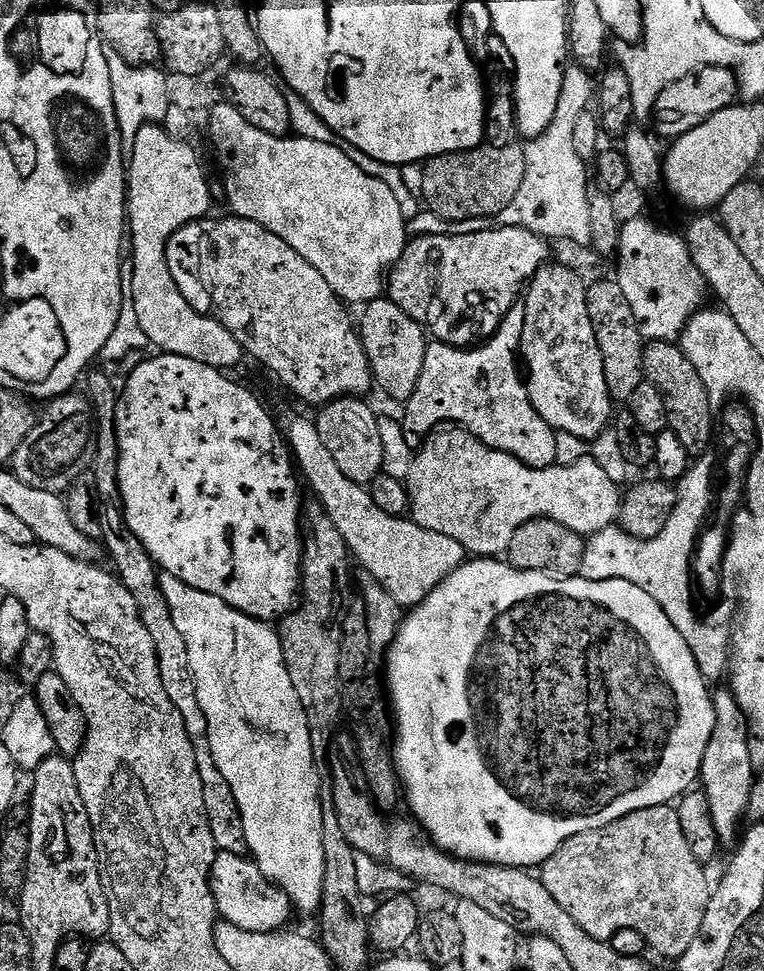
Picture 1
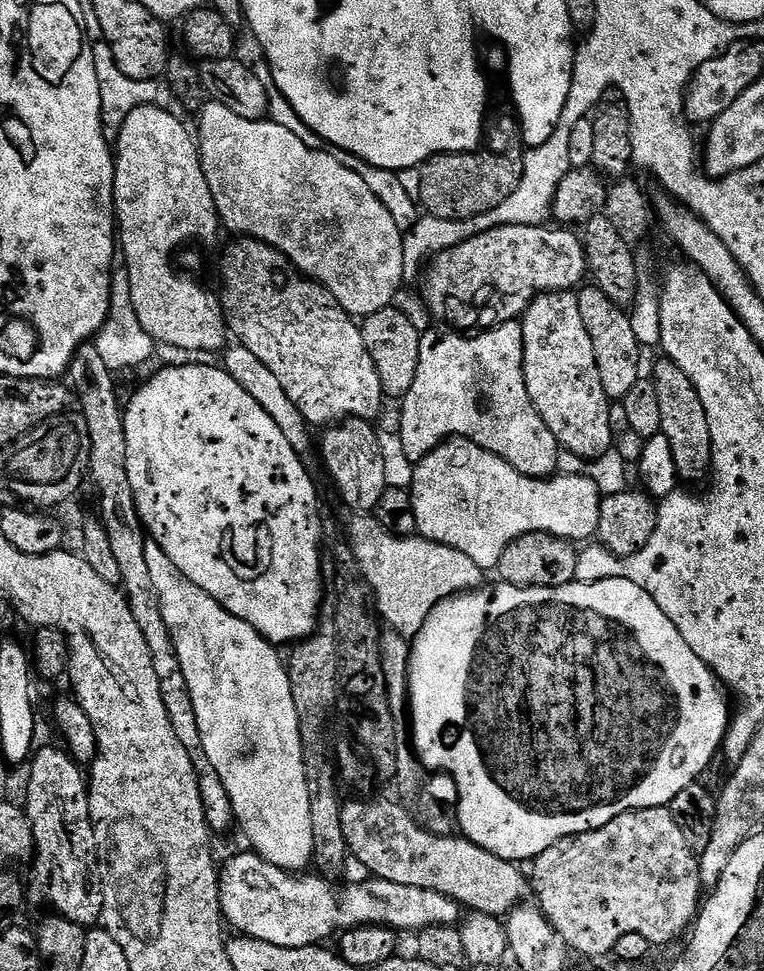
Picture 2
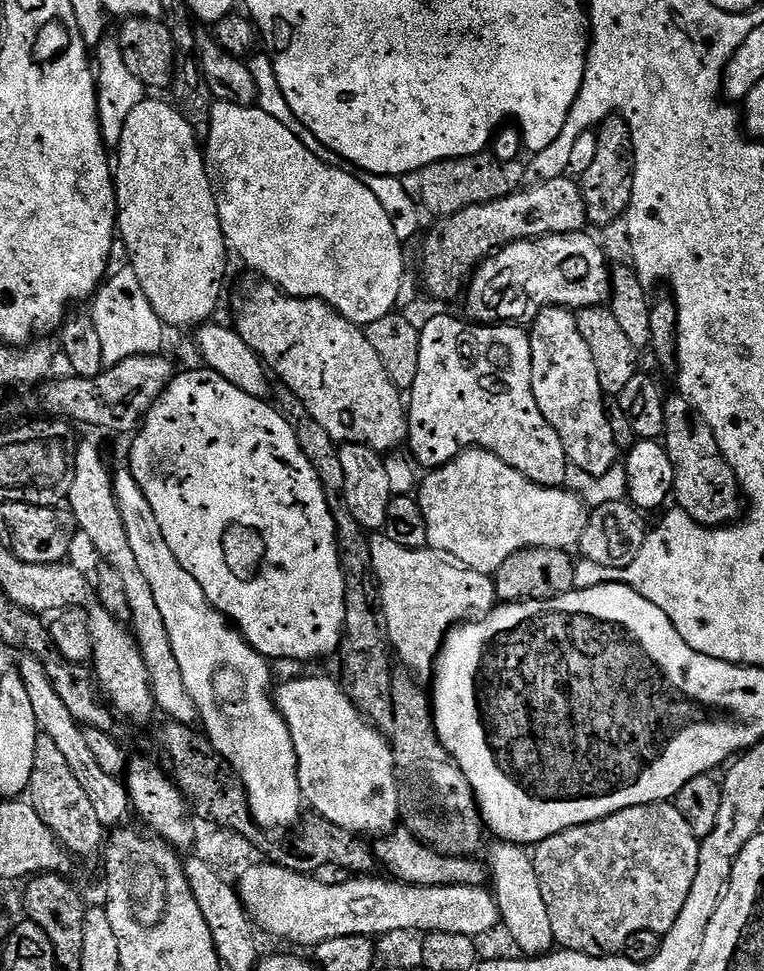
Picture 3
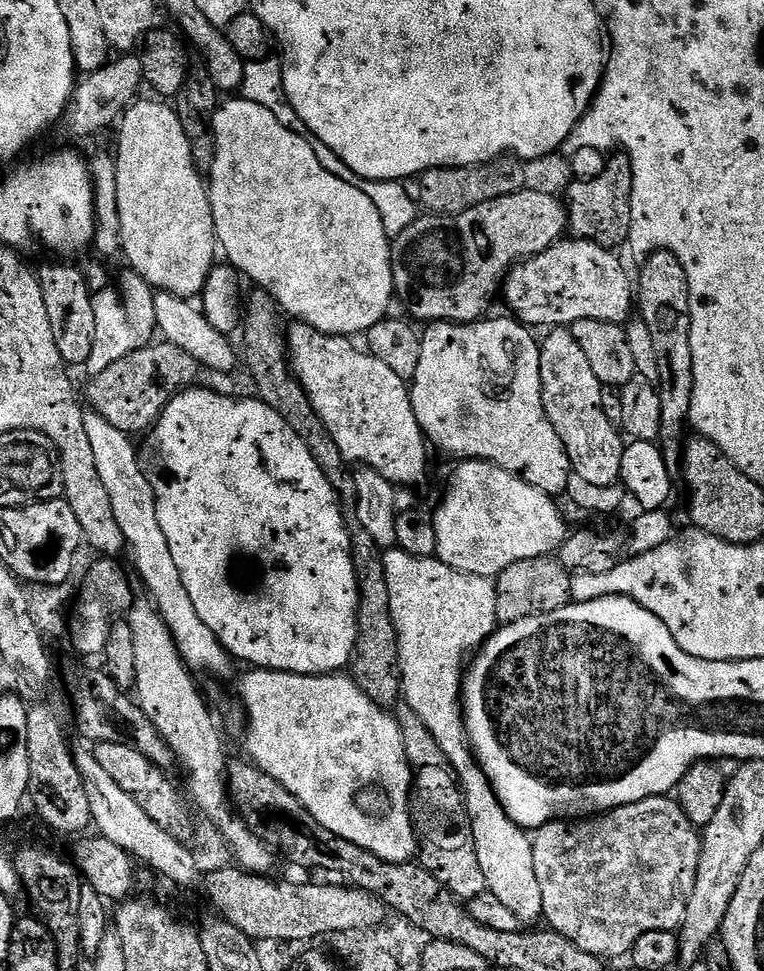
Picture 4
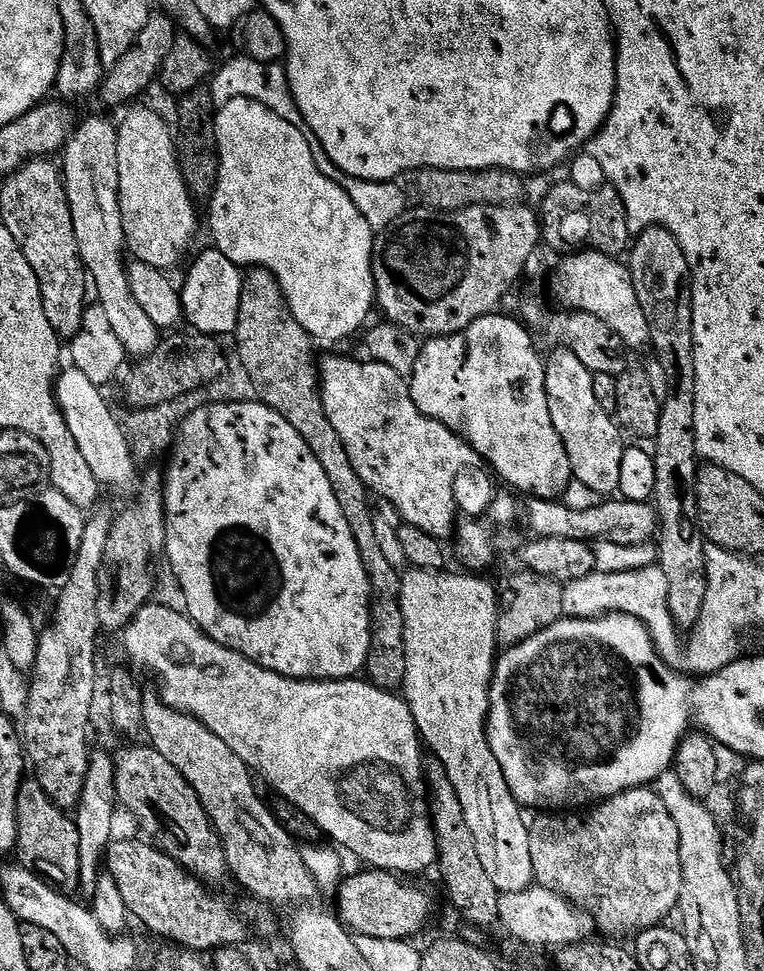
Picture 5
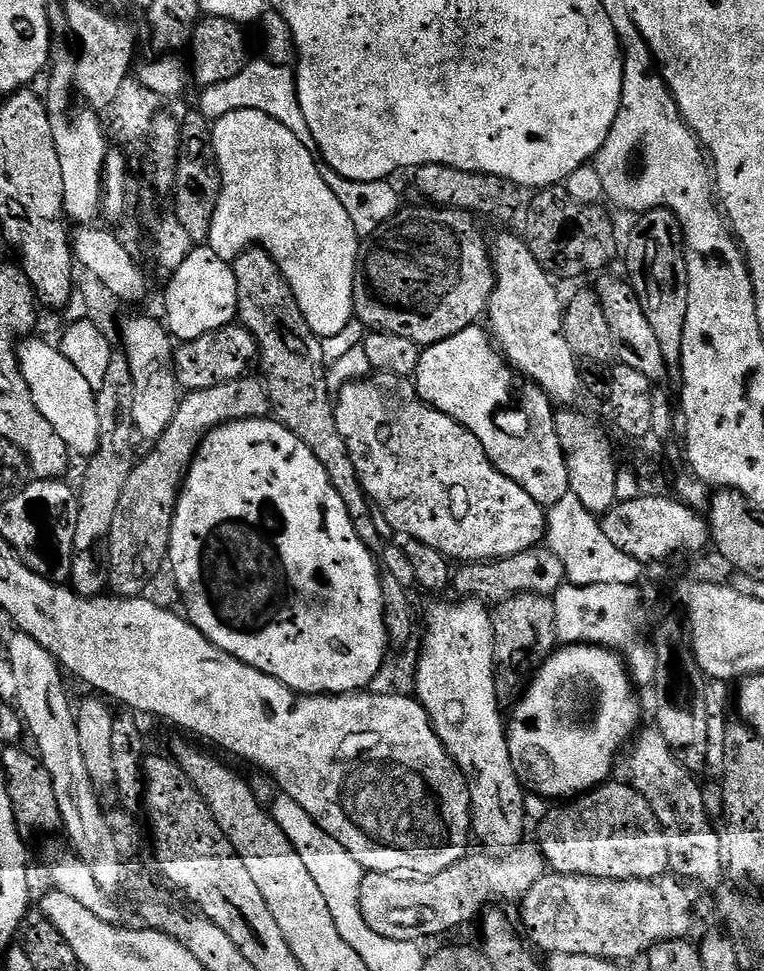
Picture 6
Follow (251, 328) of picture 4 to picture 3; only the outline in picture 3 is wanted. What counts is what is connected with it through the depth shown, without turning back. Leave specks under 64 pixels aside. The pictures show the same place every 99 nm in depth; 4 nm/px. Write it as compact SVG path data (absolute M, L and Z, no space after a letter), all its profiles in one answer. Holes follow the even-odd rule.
M283 386L277 387L274 392L274 398L275 396L274 407L277 412L282 414L282 418L286 418L290 430L294 430L294 438L298 438L298 446L302 446L302 454L306 454L310 466L314 466L314 474L318 474L318 478L322 482L324 492L328 496L330 514L334 518L336 541L340 547L340 565L342 566L342 574L346 578L346 622L344 623L344 636L340 640L340 651L338 653L340 672L344 675L344 680L342 679L344 693L348 695L350 702L354 702L354 706L362 713L365 720L372 727L380 729L385 734L391 733L394 726L394 698L392 697L394 653L392 651L392 644L388 641L388 629L384 626L384 617L379 605L380 593L376 583L376 572L372 568L372 555L370 554L372 541L369 533L358 524L357 519L350 512L349 503L344 493L346 490L346 479L342 472L339 458L340 449L337 441L332 440L330 434L326 434L326 430L322 430L322 426L318 426L318 422L314 422L310 410L306 410L306 406L302 406L300 399L289 388Z

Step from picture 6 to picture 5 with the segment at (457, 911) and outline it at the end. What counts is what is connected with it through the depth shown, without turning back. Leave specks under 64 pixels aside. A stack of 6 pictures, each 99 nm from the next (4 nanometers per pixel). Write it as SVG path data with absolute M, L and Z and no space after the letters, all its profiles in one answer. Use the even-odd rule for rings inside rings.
M364 870L347 877L335 893L335 911L345 928L356 936L375 940L411 941L428 924L432 900L420 888L403 884L399 875L383 870Z

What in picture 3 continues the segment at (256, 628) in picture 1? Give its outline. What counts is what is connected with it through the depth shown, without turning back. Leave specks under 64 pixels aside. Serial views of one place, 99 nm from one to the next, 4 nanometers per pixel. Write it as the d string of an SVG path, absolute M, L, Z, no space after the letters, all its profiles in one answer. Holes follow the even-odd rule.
M126 466L115 469L112 489L118 502L118 510L122 510L122 526L126 526L126 538L134 549L134 558L138 561L138 567L142 570L150 591L154 593L154 599L158 601L162 619L166 621L166 634L170 634L170 647L174 649L174 658L178 658L182 682L186 682L186 690L194 700L199 723L204 723L203 735L221 761L242 782L244 792L248 795L252 817L257 824L265 830L291 829L301 819L302 797L294 742L282 714L276 708L275 699L270 695L273 684L272 672L268 669L269 661L257 654L235 627L230 626L230 621L208 601L202 586L198 586L198 582L194 582L194 578L182 567L178 558L174 558L174 550L166 546L162 530L158 530L158 518L154 518L154 510L150 507L150 502L146 502L146 494L142 494L142 486L134 482L134 474Z

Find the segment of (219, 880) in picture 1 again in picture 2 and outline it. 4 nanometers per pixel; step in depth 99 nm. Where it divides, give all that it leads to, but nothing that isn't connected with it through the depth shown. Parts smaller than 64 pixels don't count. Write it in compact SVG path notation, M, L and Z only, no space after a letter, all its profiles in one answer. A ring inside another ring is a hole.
M245 850L228 860L220 872L220 911L223 919L232 924L241 936L250 940L270 942L270 946L283 948L310 948L323 945L341 930L357 928L360 924L385 924L387 928L433 928L443 924L459 925L462 920L461 905L446 894L438 894L434 890L418 890L418 886L398 886L398 882L369 878L359 882L351 882L339 892L331 888L329 881L319 874L293 874L266 862L255 852Z

